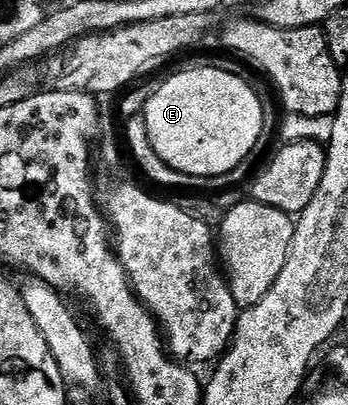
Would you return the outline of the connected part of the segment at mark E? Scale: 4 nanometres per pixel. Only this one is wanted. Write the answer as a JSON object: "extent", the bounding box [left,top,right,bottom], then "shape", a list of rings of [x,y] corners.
{"extent":[145,66,264,178],"shape":[[[215,66],[183,70],[180,74],[173,75],[168,82],[161,83],[159,91],[147,102],[145,117],[149,140],[157,156],[161,156],[165,164],[182,174],[202,178],[221,176],[237,168],[237,164],[241,164],[241,160],[253,152],[257,140],[263,134],[263,103],[264,99],[259,98],[258,92],[245,79],[238,78],[227,70],[218,70]]]}

